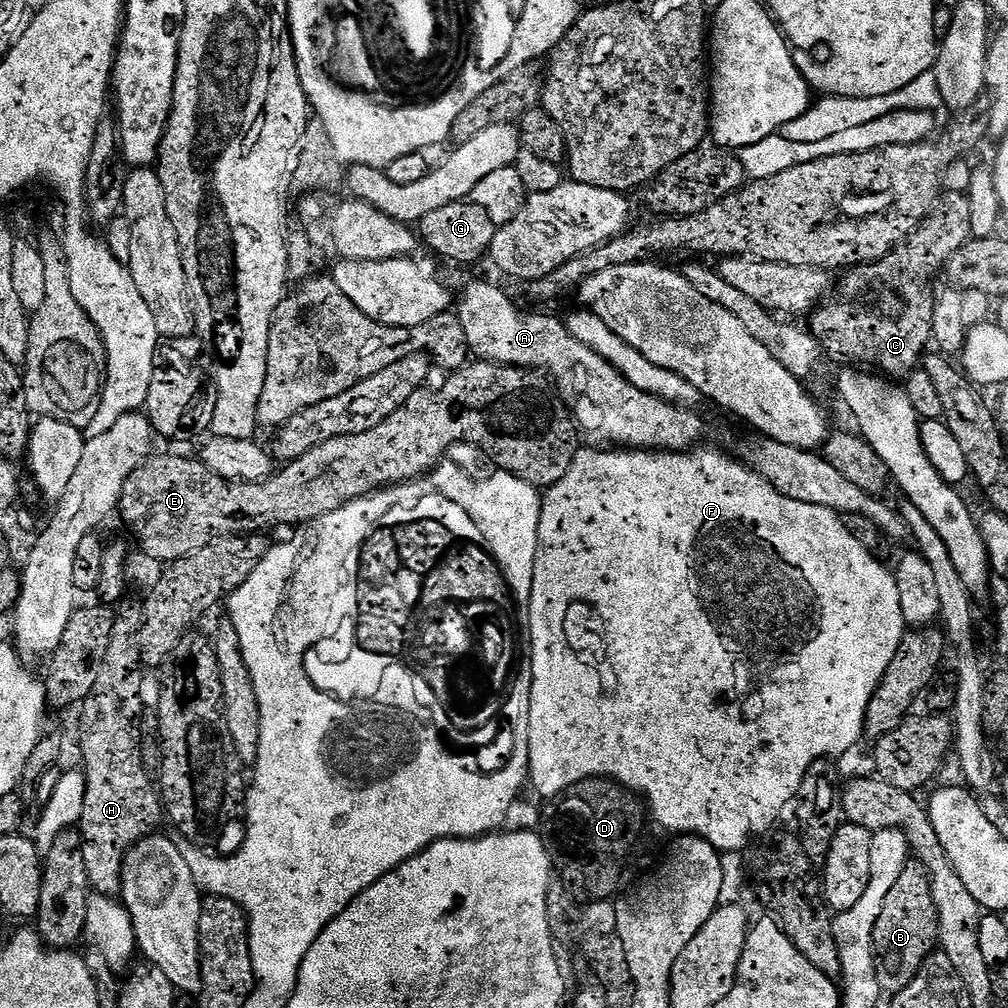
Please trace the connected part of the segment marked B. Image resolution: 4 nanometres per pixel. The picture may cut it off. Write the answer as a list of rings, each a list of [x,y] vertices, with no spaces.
[[[910,862],[906,870],[902,870],[898,882],[894,882],[882,906],[882,915],[878,918],[872,935],[876,955],[876,977],[881,993],[895,994],[910,986],[926,958],[937,951],[940,927],[928,882],[928,873],[919,863]]]

